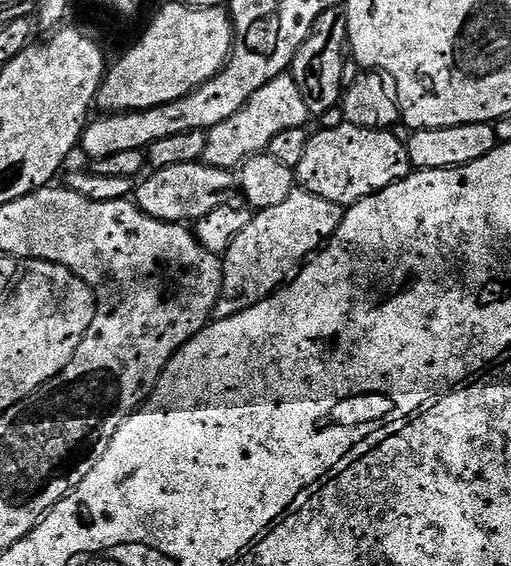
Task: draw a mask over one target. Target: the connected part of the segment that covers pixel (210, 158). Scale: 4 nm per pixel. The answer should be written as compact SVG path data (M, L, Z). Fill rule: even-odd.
M292 75L271 78L267 86L251 94L243 110L239 110L239 114L231 114L227 122L219 122L219 126L208 129L205 138L204 163L216 168L236 169L250 156L264 153L269 147L271 138L275 138L275 134L280 134L283 130L304 128L310 120L307 105L303 103L303 94L299 94L299 86L293 81Z

